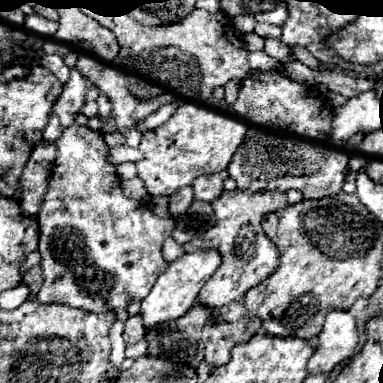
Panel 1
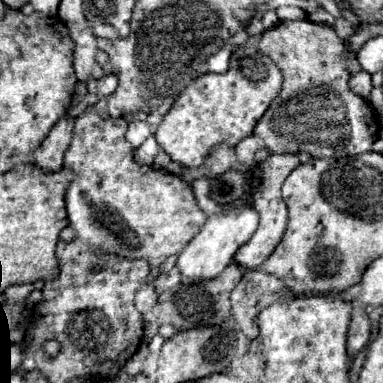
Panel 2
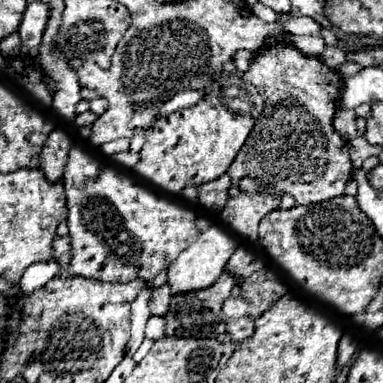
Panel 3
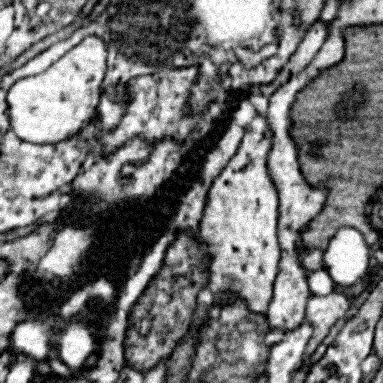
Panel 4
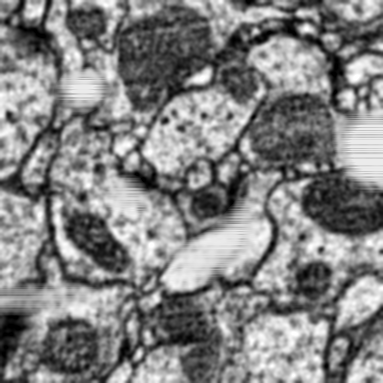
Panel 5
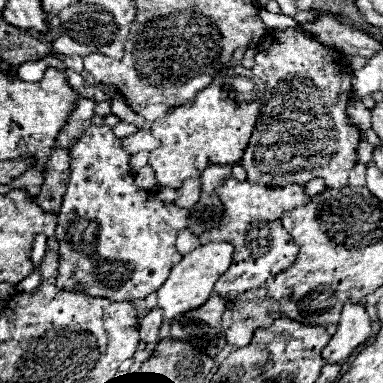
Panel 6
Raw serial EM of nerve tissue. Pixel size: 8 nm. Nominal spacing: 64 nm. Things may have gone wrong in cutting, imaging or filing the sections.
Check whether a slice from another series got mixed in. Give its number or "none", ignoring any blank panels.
4

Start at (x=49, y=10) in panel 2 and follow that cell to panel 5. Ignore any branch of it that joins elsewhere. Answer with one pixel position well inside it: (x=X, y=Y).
(x=36, y=3)

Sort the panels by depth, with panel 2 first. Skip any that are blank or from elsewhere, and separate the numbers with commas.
2, 5, 3, 1, 6

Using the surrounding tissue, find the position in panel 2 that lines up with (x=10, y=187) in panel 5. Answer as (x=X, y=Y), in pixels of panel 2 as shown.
(x=26, y=176)

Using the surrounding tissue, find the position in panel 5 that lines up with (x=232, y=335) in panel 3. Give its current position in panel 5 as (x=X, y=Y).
(x=226, y=340)

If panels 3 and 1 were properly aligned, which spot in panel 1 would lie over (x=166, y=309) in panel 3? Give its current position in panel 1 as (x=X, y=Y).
(x=141, y=333)

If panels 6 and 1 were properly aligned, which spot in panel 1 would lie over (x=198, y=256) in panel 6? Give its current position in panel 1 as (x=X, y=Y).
(x=184, y=265)

